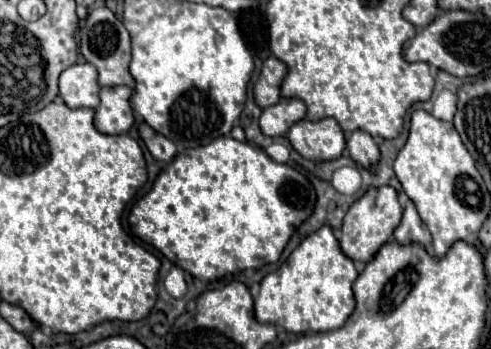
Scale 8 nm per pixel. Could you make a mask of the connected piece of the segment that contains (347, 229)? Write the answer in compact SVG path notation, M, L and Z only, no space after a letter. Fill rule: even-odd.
M379 187L379 189L369 189L361 199L357 199L345 219L343 219L343 227L341 227L341 251L353 259L353 261L361 261L367 263L373 259L373 255L377 253L377 249L381 249L381 245L385 245L395 227L401 223L401 215L403 215L403 207L397 201L397 191L393 187Z

